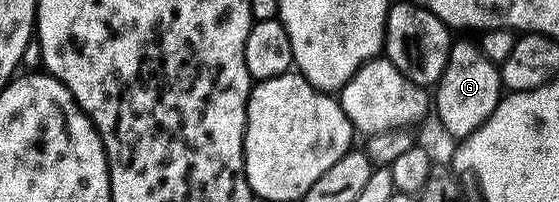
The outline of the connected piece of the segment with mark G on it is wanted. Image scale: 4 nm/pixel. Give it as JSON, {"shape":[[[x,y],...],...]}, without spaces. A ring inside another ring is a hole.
{"shape":[[[461,40],[450,47],[445,72],[437,81],[435,91],[435,112],[437,108],[442,126],[456,138],[464,138],[495,111],[503,95],[503,85],[498,65],[490,62],[474,41],[472,44],[469,40]]]}

